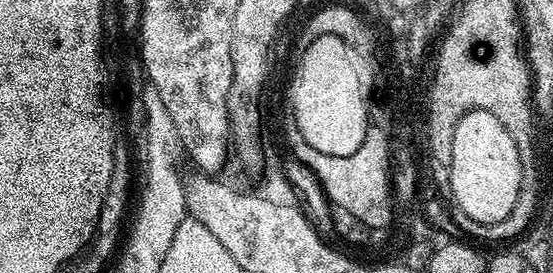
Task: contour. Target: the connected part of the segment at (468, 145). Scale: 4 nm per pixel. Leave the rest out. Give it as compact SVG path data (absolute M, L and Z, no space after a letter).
M473 109L468 111L456 123L456 133L453 138L451 161L451 187L455 204L461 210L461 216L471 217L480 223L500 223L512 211L521 189L522 167L520 155L517 153L516 143L512 135L488 111Z

